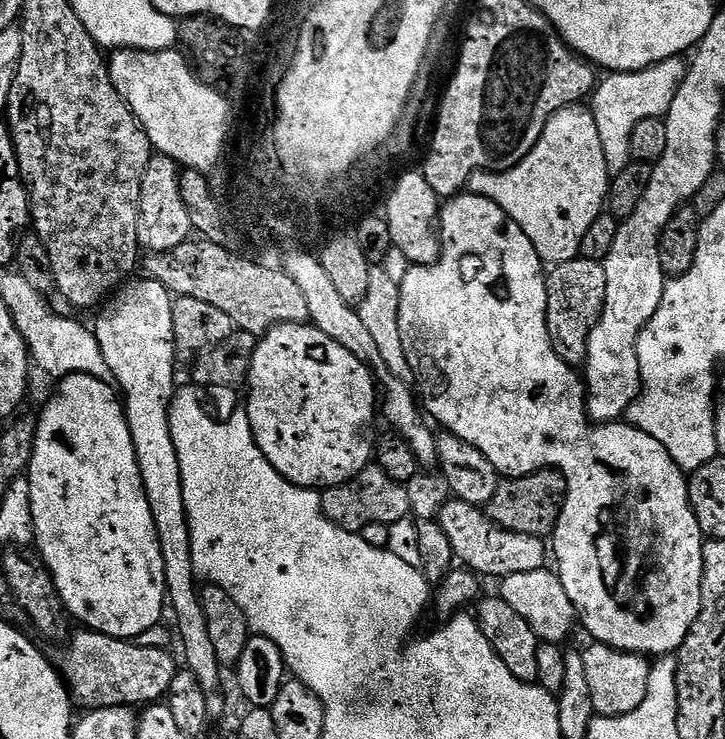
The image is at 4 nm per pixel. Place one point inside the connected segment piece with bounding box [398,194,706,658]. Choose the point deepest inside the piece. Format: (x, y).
(474, 327)

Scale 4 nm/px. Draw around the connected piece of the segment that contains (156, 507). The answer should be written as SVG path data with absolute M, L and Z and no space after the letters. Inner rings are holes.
M129 279L99 309L100 317L94 323L94 331L98 346L102 346L106 366L110 366L116 379L115 387L122 393L124 413L128 415L130 438L134 438L146 502L150 502L150 514L154 514L154 526L158 530L168 587L166 600L171 615L172 612L176 615L176 628L180 631L180 640L184 643L184 660L188 663L185 665L187 671L198 678L206 694L209 717L216 718L224 712L224 692L220 689L222 666L210 639L210 629L206 627L204 602L200 599L198 577L190 550L190 522L182 490L182 470L178 462L178 450L174 450L174 438L170 434L170 406L178 391L178 353L172 317L174 297L166 290L166 286L162 286L162 282L136 279Z

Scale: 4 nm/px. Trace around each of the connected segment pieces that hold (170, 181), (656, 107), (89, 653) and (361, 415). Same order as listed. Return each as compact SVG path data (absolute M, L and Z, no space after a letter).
M156 154L148 164L146 174L142 174L138 238L145 253L169 252L179 244L185 244L193 235L190 214L186 214L186 202L182 202L180 173L181 169L170 157Z
M671 56L649 68L643 68L640 72L614 72L604 77L597 83L595 92L590 97L590 107L594 114L594 122L598 122L598 134L602 134L602 150L606 150L606 162L609 173L615 174L626 170L628 164L633 163L630 150L630 138L634 134L634 126L638 122L647 120L659 120L668 115L670 106L680 89L680 83L688 77L689 61L679 56Z
M80 630L74 636L63 645L58 671L71 699L79 707L81 704L81 709L147 706L167 697L178 671L168 648L152 648L149 644L119 640L91 630Z
M310 322L307 324L276 324L264 336L259 337L254 350L252 365L248 371L246 389L248 388L248 405L246 411L250 418L252 433L256 439L257 446L262 450L266 462L282 474L284 480L289 480L291 484L297 484L300 488L310 488L313 490L323 490L333 488L339 484L344 484L348 480L353 480L361 470L368 467L374 456L374 435L372 436L372 423L378 420L378 384L374 379L374 373L369 370L346 346L338 346L334 338L326 338L322 330L318 330Z

